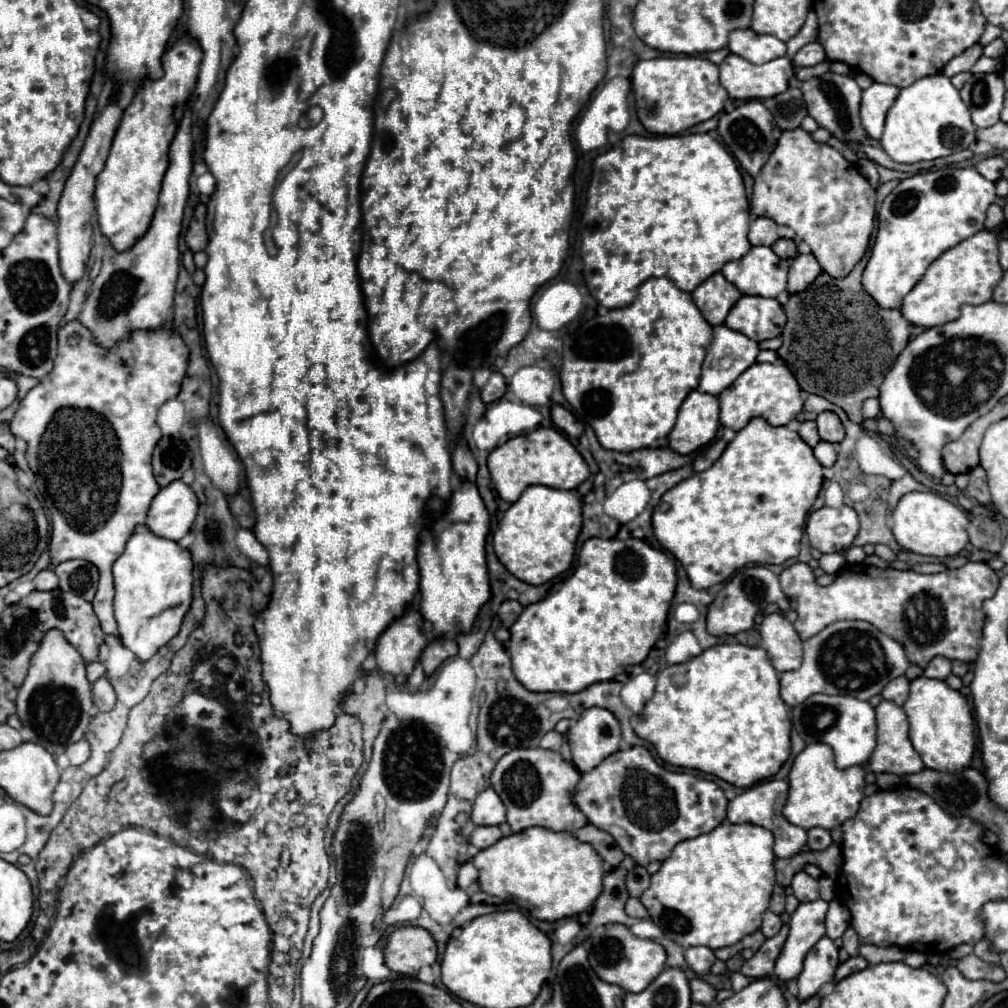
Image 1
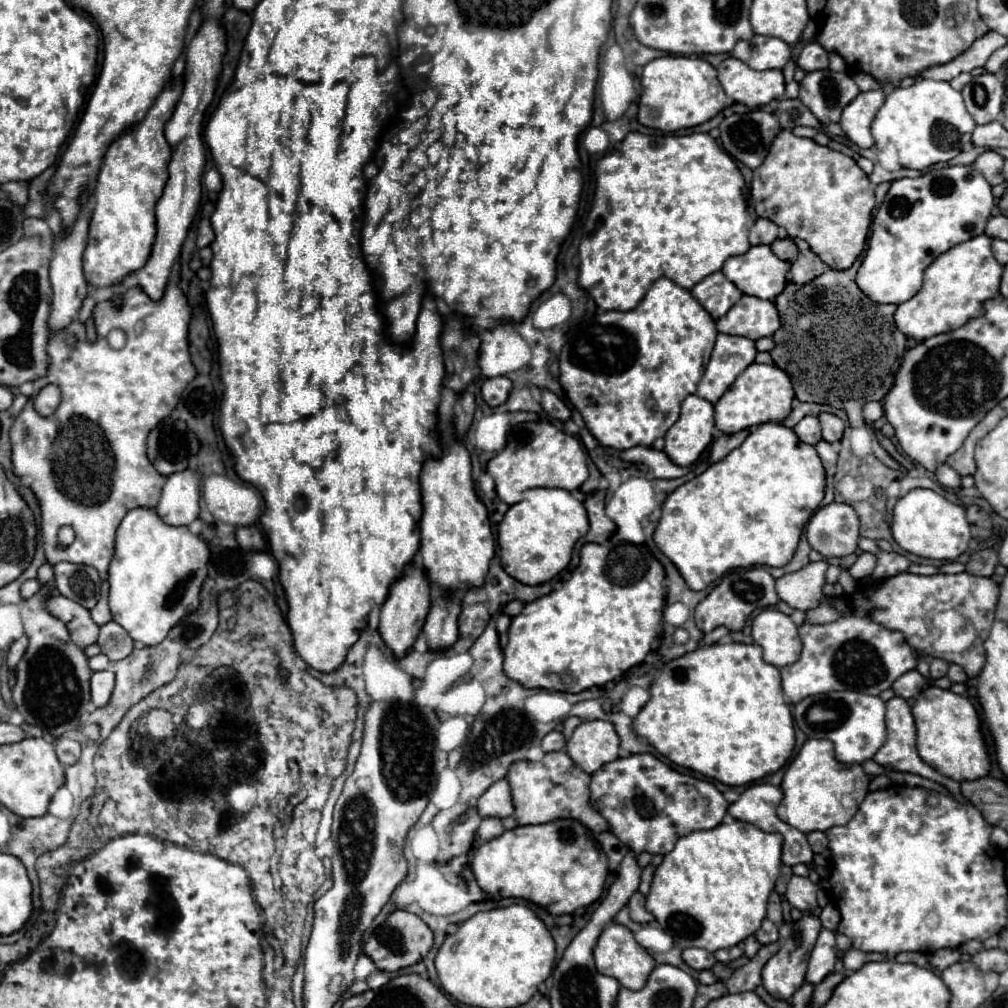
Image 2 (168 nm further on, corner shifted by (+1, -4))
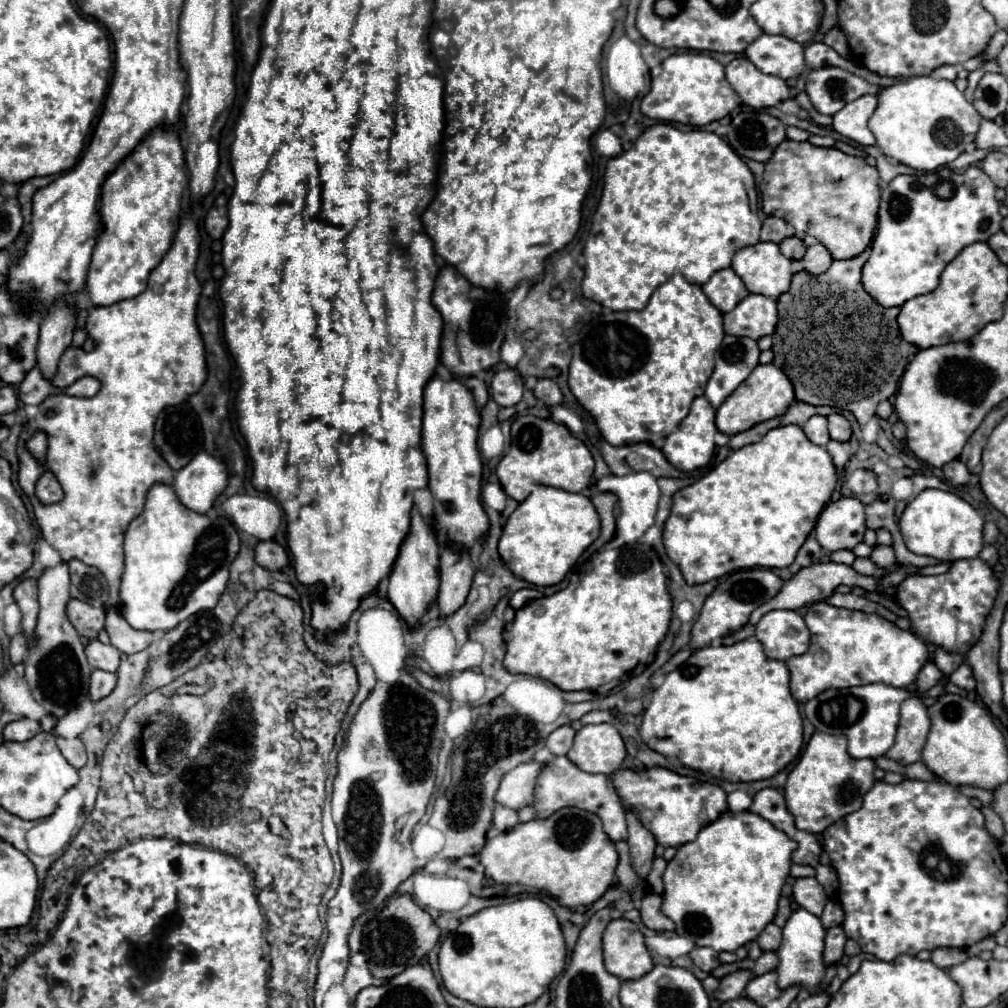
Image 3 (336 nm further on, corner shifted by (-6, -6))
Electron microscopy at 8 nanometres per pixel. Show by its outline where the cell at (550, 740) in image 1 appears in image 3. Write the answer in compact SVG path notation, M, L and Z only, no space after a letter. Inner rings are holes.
M570 724L566 726L560 726L558 730L554 730L548 740L546 740L546 746L550 748L550 752L554 756L564 756L570 748L572 748L572 740L574 740L574 728Z

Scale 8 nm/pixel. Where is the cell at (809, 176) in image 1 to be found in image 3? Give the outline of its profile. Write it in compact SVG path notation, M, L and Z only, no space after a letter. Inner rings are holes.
M784 140L772 158L766 162L764 184L762 190L762 208L768 216L776 216L786 220L796 228L796 232L806 232L820 240L828 252L836 260L846 260L864 252L864 248L872 242L876 222L878 222L878 202L880 202L880 186L878 186L878 170L868 166L864 158L848 156L838 148L818 148L810 142L792 142Z

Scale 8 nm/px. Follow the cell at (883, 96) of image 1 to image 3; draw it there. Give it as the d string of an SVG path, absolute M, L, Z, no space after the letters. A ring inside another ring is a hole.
M872 94L860 96L858 100L846 104L840 112L836 112L832 116L832 128L838 134L842 134L858 144L864 144L864 146L876 144L876 138L868 128L868 120L870 120L872 112L876 110L876 104L878 104L876 96L872 96Z

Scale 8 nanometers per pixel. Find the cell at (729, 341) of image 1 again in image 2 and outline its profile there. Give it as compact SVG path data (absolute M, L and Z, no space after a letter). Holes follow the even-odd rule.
M719 334L711 360L697 386L697 396L715 404L729 390L735 378L749 364L753 364L755 354L757 354L757 348L753 340L741 338L741 336Z

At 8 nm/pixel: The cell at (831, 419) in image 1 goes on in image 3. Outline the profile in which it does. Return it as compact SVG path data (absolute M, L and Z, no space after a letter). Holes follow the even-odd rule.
M830 414L828 416L828 430L830 430L830 438L838 440L838 442L846 442L852 436L850 422L842 414Z

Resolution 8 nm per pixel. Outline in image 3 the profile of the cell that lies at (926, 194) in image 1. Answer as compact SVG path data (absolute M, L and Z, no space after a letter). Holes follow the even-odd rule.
M970 166L962 174L948 168L938 168L936 172L922 176L896 176L880 196L878 232L870 248L870 258L862 268L864 290L882 306L902 306L920 294L932 292L938 286L938 278L946 264L952 262L966 246L974 242L986 242L992 234L1000 232L1000 202L994 194L994 182L978 166Z

